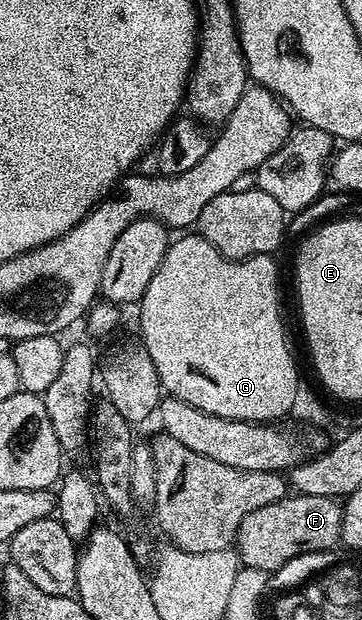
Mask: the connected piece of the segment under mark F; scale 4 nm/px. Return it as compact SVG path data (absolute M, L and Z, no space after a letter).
M292 493L274 501L274 505L262 505L262 509L242 517L234 550L244 567L271 573L302 553L333 550L335 543L341 542L343 516L344 508L336 499Z

